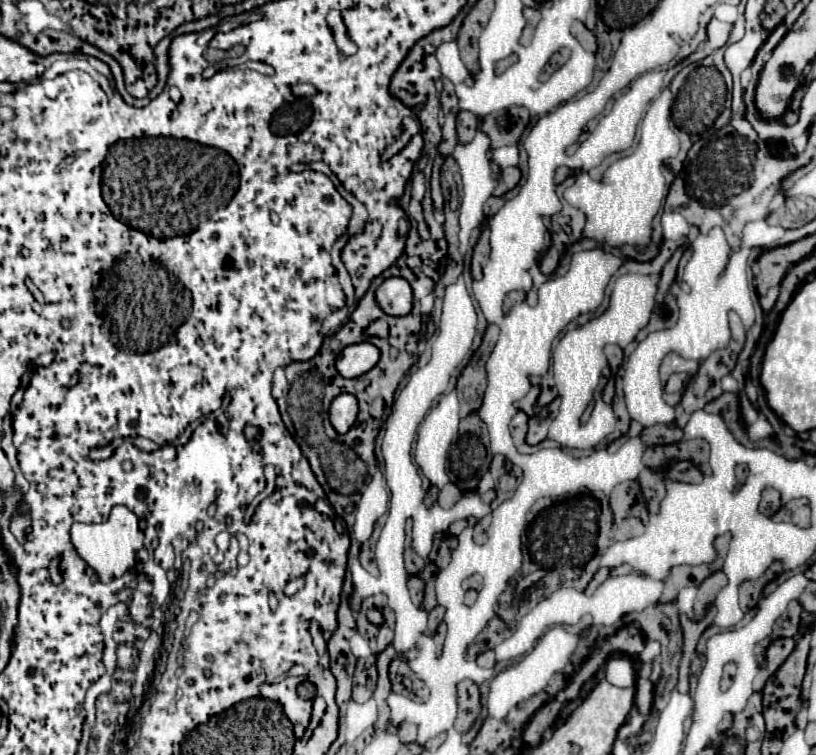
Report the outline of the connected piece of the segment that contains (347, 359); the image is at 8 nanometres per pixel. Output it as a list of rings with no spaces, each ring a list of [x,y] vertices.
[[[372,343],[348,345],[336,361],[336,369],[342,377],[352,379],[368,373],[380,359],[380,351]]]

